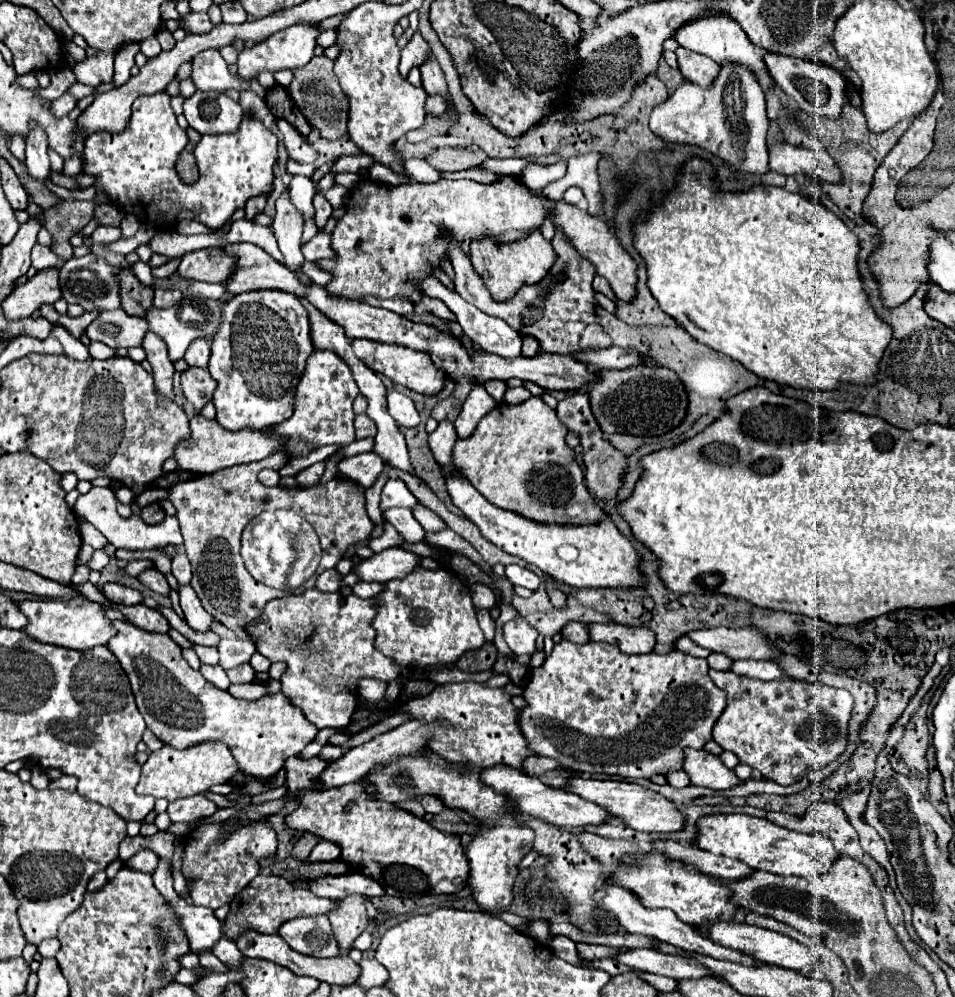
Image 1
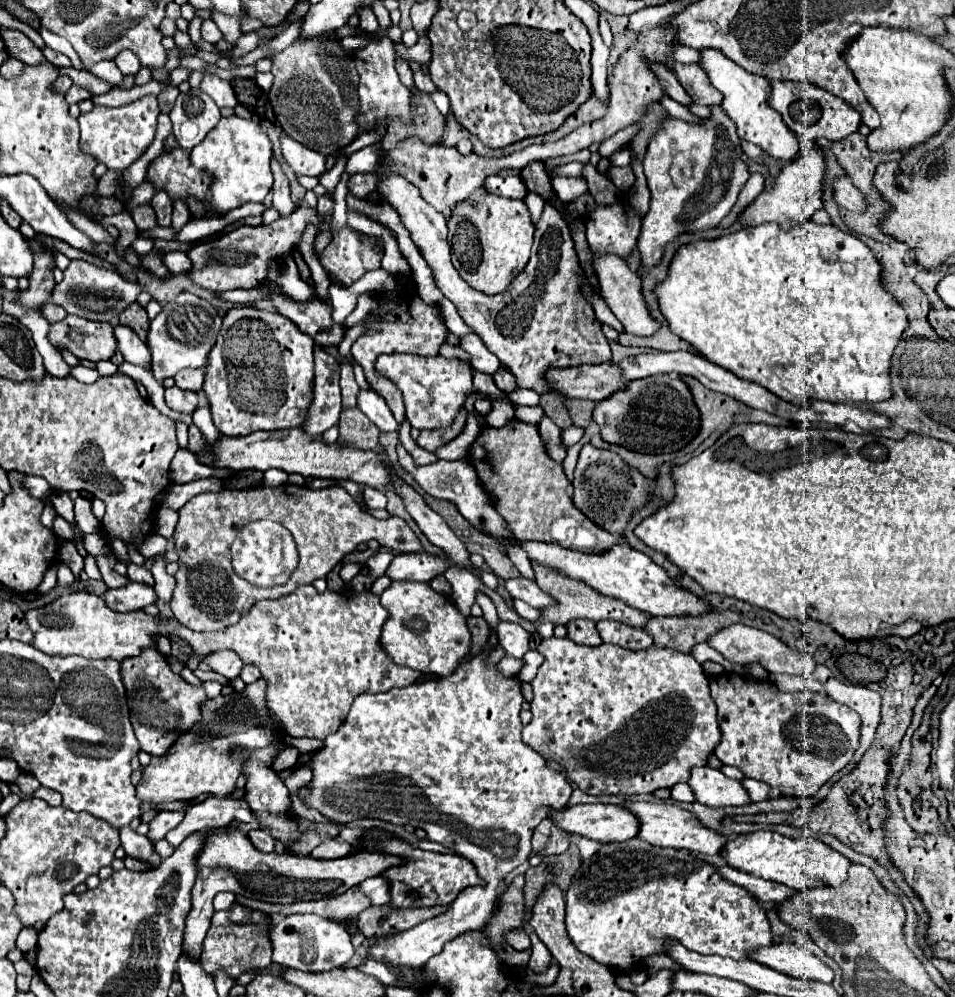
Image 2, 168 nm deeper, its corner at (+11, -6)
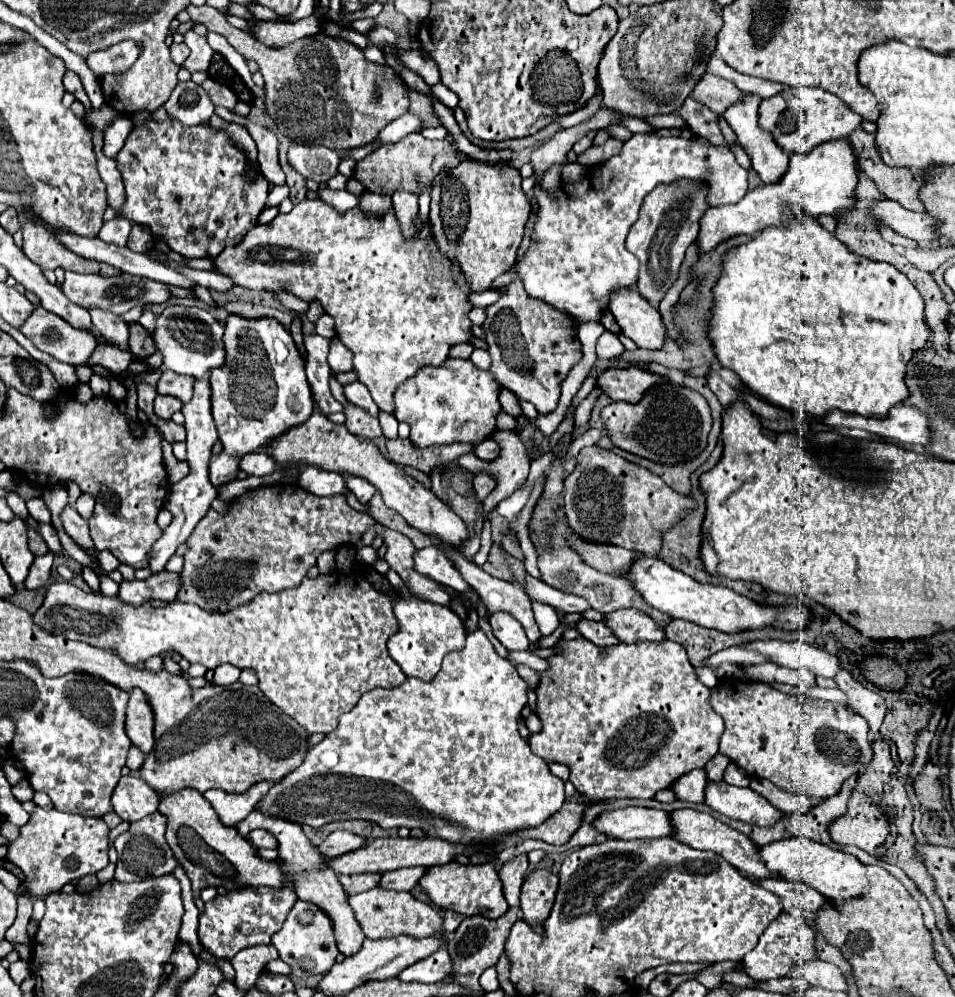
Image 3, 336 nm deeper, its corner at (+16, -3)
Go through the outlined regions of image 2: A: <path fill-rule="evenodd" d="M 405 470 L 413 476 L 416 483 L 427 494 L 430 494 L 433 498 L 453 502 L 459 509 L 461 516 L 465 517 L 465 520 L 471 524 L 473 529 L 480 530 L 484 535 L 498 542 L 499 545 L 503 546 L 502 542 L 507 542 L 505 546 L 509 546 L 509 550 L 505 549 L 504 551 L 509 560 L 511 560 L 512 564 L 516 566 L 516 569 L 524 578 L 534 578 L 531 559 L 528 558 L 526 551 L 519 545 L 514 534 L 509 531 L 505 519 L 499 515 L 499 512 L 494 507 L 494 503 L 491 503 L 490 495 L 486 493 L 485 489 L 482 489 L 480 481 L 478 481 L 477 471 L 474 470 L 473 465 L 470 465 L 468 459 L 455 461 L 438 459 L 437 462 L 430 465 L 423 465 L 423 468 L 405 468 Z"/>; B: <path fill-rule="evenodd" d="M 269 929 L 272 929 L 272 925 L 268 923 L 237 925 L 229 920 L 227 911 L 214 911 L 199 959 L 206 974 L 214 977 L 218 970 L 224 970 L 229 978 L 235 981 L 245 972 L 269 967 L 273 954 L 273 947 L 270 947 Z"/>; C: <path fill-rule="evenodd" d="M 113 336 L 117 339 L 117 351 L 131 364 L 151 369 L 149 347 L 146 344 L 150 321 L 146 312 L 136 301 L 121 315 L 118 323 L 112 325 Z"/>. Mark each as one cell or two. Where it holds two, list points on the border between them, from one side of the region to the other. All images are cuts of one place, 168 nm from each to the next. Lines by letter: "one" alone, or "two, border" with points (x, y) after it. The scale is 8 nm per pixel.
A: one
B: one
C: two, border (117, 323), (126, 325), (145, 342)

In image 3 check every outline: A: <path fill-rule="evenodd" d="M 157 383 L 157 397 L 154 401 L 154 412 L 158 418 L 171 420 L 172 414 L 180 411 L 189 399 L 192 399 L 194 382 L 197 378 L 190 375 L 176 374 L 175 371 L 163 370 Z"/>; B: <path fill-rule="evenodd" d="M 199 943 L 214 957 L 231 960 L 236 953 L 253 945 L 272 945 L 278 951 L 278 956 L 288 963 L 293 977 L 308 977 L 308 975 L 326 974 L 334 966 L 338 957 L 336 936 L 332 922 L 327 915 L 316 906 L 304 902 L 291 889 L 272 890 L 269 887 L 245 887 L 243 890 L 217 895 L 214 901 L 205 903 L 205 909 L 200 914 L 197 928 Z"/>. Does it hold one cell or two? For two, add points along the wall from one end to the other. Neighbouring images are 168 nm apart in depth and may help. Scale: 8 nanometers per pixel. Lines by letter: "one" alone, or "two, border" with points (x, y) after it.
A: two, border (158, 394), (172, 394), (184, 403)
B: two, border (298, 897), (281, 926), (271, 935), (271, 944)

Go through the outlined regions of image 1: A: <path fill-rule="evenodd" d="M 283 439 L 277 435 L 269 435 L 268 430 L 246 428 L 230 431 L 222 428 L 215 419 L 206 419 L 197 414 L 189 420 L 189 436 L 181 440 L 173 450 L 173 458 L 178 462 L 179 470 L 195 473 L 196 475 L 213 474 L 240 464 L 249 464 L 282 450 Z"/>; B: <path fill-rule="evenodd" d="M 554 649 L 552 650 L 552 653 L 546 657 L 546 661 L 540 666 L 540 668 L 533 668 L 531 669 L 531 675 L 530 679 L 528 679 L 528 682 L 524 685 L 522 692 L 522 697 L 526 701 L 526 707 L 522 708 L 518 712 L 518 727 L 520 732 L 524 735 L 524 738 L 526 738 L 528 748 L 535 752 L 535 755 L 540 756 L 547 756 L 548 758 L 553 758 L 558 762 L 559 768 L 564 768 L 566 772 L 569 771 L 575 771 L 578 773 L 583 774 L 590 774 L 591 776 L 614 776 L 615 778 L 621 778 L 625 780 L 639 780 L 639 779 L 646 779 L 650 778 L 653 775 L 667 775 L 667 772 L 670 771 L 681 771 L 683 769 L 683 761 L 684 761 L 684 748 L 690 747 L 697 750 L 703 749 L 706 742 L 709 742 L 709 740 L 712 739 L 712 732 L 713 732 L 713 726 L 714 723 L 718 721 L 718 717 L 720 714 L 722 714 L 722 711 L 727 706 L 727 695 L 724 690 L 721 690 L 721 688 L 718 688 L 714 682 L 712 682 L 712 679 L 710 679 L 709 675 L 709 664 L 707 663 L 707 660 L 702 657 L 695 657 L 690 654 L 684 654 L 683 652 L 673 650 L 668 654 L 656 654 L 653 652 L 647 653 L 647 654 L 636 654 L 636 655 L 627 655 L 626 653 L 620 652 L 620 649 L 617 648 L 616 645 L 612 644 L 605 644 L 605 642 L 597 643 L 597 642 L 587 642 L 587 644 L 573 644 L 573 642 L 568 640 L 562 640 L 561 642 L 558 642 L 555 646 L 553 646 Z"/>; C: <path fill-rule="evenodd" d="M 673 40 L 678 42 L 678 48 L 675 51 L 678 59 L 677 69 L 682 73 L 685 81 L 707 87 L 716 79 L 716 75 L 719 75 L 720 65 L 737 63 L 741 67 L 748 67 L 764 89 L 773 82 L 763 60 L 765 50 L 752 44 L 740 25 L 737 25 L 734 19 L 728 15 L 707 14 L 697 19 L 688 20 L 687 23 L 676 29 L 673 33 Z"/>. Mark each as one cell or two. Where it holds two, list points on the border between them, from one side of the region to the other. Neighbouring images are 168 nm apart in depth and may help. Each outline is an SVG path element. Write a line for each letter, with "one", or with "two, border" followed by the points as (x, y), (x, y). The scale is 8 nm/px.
A: one
B: one
C: two, border (678, 45), (707, 55), (719, 65)

